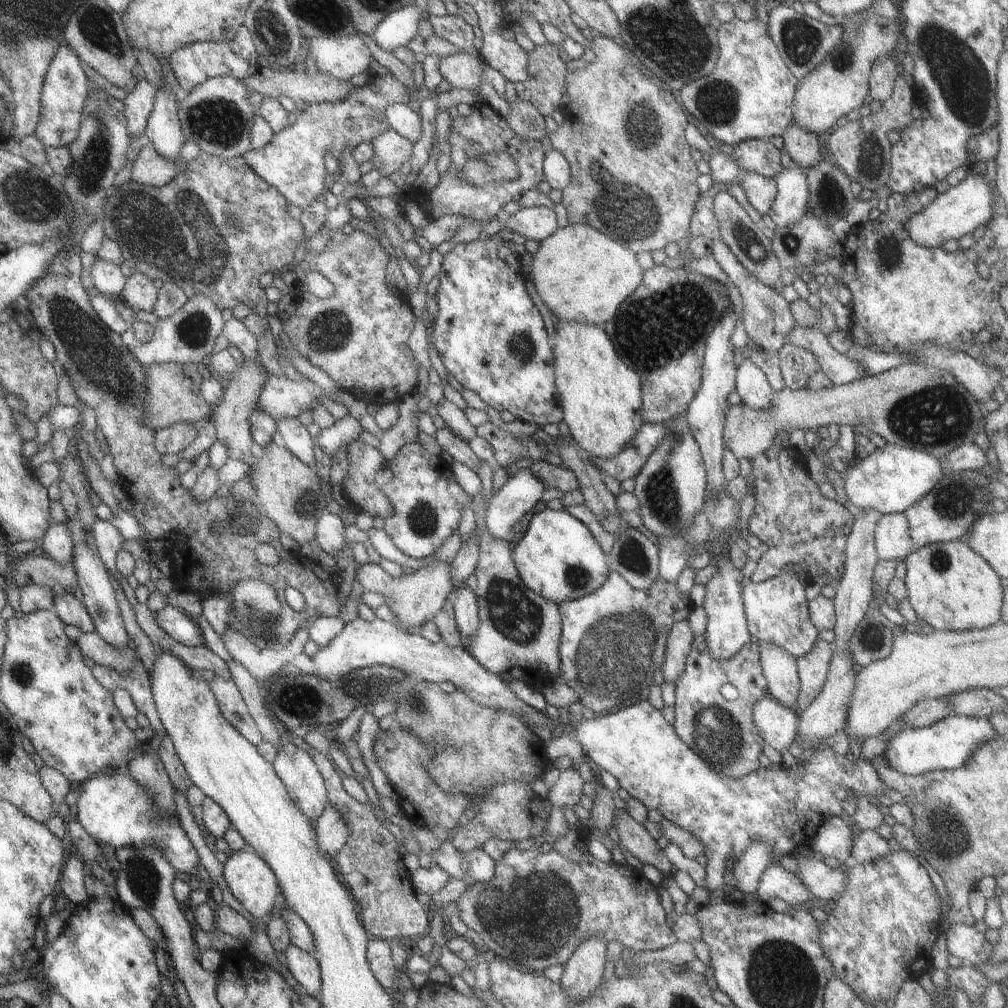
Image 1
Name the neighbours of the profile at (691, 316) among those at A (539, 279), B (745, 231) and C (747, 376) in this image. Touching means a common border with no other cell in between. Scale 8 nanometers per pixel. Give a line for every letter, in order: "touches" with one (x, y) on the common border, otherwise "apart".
A: touches (624, 299)
B: apart
C: apart

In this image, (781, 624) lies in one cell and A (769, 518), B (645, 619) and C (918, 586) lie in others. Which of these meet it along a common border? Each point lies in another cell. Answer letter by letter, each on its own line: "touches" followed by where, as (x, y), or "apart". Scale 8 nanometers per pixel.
A: touches (775, 575)
B: apart
C: apart

